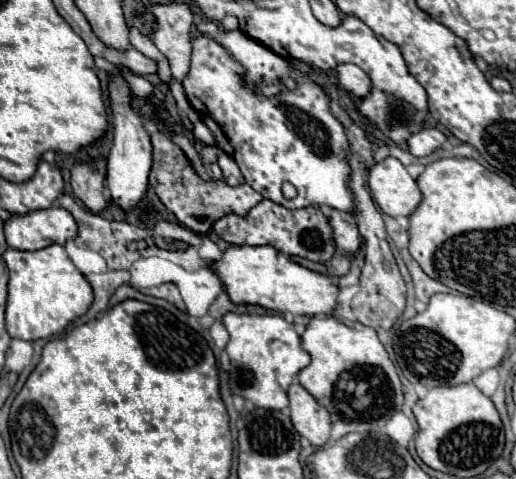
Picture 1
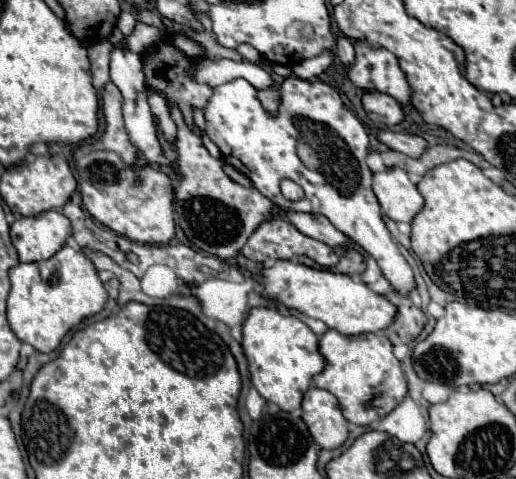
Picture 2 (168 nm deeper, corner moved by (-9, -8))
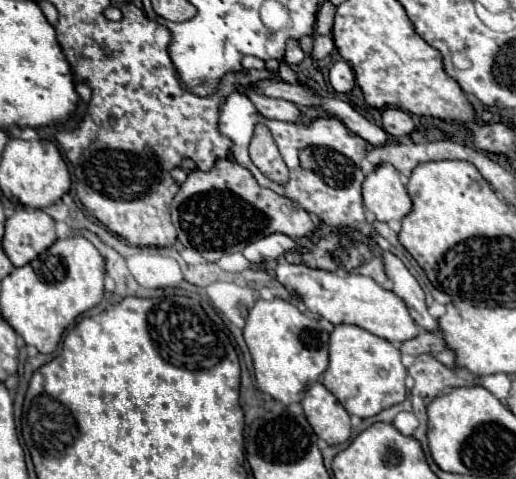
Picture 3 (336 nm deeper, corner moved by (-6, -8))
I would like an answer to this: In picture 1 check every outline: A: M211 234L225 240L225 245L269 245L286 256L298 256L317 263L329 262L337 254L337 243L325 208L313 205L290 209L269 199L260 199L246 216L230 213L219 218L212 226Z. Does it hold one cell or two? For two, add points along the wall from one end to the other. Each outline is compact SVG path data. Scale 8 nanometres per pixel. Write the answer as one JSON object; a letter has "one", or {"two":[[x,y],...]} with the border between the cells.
{"A":"one"}

